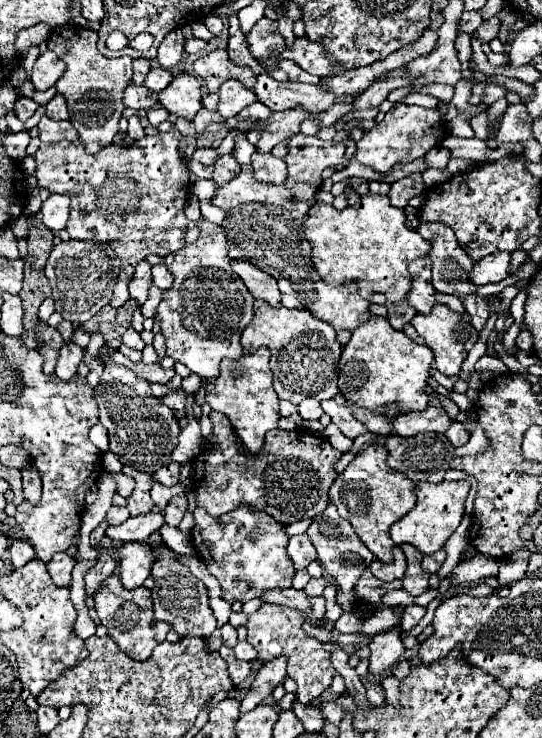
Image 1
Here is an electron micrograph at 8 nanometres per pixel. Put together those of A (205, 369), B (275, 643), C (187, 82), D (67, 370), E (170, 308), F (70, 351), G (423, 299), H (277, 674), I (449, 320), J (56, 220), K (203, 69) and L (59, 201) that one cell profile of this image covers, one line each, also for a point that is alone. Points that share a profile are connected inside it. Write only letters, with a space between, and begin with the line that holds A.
A E
B
C
D F
G
H
I
J L
K

